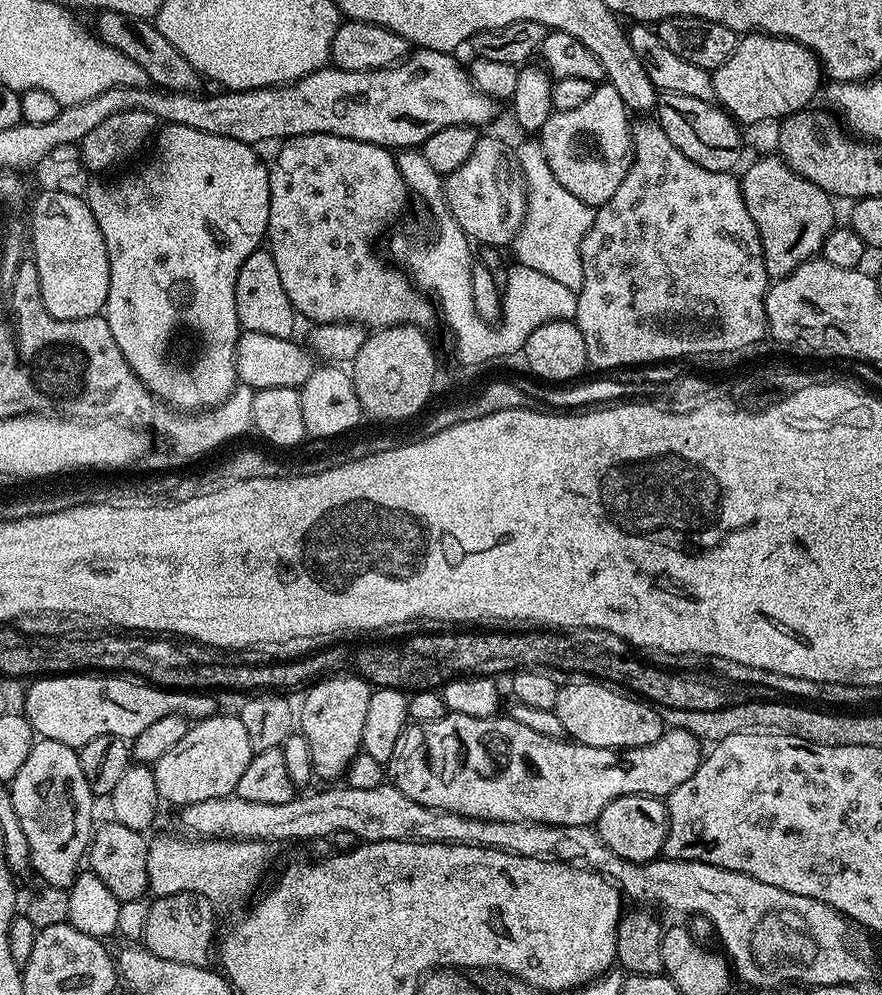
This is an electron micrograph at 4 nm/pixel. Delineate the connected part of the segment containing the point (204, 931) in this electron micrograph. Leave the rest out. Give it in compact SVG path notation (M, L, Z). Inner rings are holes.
M192 891L155 897L153 901L140 924L143 947L166 961L205 967L216 938L217 907L204 894Z

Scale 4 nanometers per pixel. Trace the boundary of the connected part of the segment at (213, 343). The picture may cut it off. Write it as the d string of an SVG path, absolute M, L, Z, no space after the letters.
M164 124L155 137L155 144L156 153L145 168L138 169L133 176L112 180L109 184L92 184L86 191L94 222L98 222L98 230L102 230L110 262L110 290L102 315L110 326L110 334L114 334L114 342L118 342L118 350L122 350L126 362L132 367L136 377L152 391L153 397L160 402L165 400L172 408L181 408L184 411L181 413L196 414L201 410L215 408L238 387L236 344L240 341L242 329L238 322L238 310L234 306L234 286L238 270L242 270L242 262L246 262L246 258L250 258L250 254L265 243L268 234L270 168L267 163L260 161L260 156L256 153L259 151L253 145L243 144L234 138L222 138L218 134L206 134L202 130L194 130L181 124Z

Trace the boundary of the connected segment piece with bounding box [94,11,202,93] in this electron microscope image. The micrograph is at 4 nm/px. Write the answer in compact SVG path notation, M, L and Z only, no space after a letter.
M101 11L97 16L100 17L96 20L96 28L94 27L95 35L99 36L106 46L117 48L122 54L126 54L126 58L138 62L138 66L146 70L149 81L155 87L165 92L199 93L201 91L200 73L194 66L190 66L190 62L186 62L186 58L182 58L182 54L173 44L166 42L164 35L156 29L155 23L117 12Z

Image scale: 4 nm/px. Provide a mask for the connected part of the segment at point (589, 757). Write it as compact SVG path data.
M448 712L442 718L435 720L433 724L423 725L421 732L424 733L421 736L416 732L411 732L409 731L401 739L398 746L394 746L394 754L386 765L386 772L391 783L395 784L398 790L402 790L402 794L406 794L406 798L414 798L414 802L422 802L422 806L430 806L438 810L450 810L454 814L493 820L494 822L538 822L539 824L553 824L554 826L592 826L595 825L597 818L602 814L602 810L606 810L606 806L610 806L610 802L614 802L614 798L622 798L630 794L667 798L674 790L678 790L678 786L682 786L682 782L686 782L686 778L690 778L690 774L694 774L694 770L698 770L702 759L701 741L697 740L694 734L677 728L668 728L657 740L646 746L599 748L598 746L578 744L568 738L547 737L546 734L530 730L522 722L512 720L508 714L495 714L486 718L470 718L470 714Z

